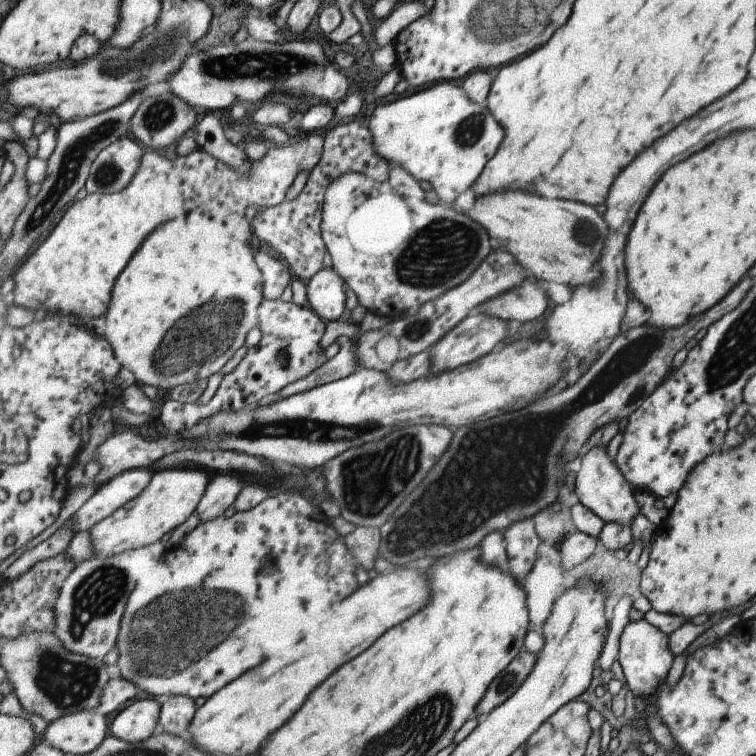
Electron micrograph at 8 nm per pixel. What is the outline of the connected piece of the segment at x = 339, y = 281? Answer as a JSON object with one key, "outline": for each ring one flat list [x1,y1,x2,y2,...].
{"outline":[[325,266,311,280,308,288,308,306,326,322,336,321,347,310,347,292,343,278,331,268]]}

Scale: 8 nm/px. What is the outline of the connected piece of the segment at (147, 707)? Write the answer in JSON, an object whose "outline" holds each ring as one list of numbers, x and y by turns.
{"outline":[[141,696,112,720,113,737,136,743,147,740,160,723,162,706,154,698]]}

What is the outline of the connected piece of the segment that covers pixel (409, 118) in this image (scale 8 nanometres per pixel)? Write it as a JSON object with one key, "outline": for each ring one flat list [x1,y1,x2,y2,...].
{"outline":[[441,81,441,84,426,90,417,90,414,94,400,95,394,102,378,106,368,120,368,127,373,133,377,155,390,165,402,166,418,181,429,182,434,190,433,199,441,199,447,204,453,204,459,194,463,194,477,182,487,162,497,154,505,138,505,130,491,116,491,112,484,105,472,101,462,85,457,86,448,81]]}

